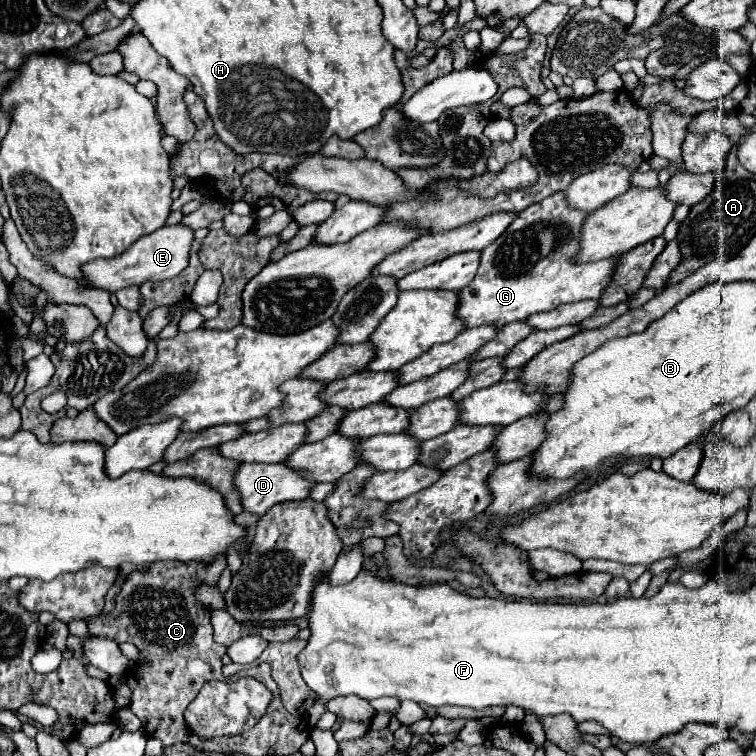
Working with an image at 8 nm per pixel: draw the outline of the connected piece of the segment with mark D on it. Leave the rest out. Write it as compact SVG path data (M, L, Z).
M240 464L234 474L234 486L240 494L240 502L246 512L262 516L268 508L288 502L288 500L304 500L314 486L314 482L304 480L296 470L288 468L286 464Z

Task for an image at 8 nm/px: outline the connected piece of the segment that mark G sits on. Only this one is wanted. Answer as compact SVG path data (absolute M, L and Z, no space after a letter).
M556 192L518 212L510 230L500 234L496 242L482 250L480 268L474 280L460 290L456 314L464 326L474 328L490 324L500 328L510 322L526 320L536 312L554 310L560 304L572 304L586 298L598 300L610 282L616 258L590 264L570 262L570 258L578 252L580 226L586 216L586 212L572 210L562 192Z

